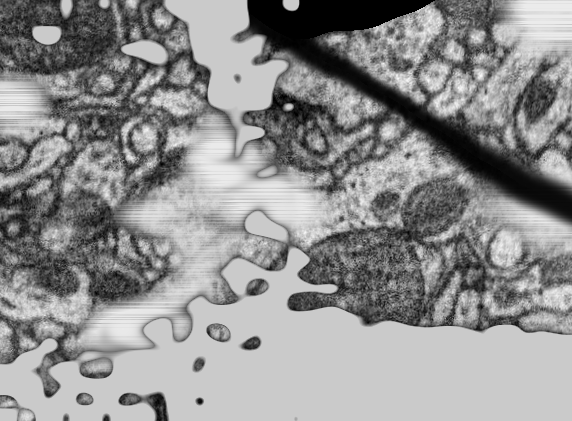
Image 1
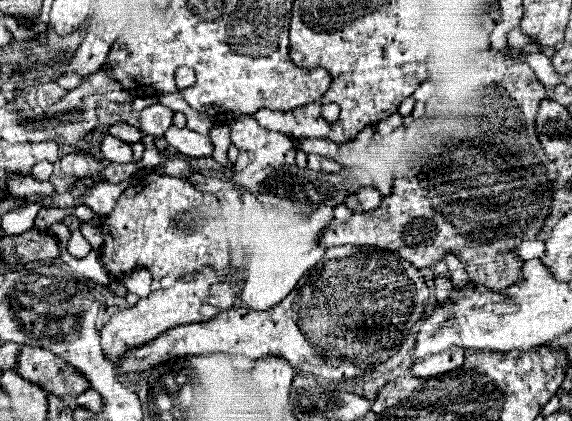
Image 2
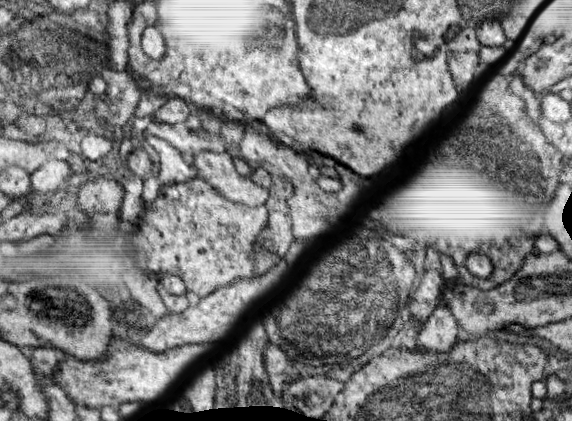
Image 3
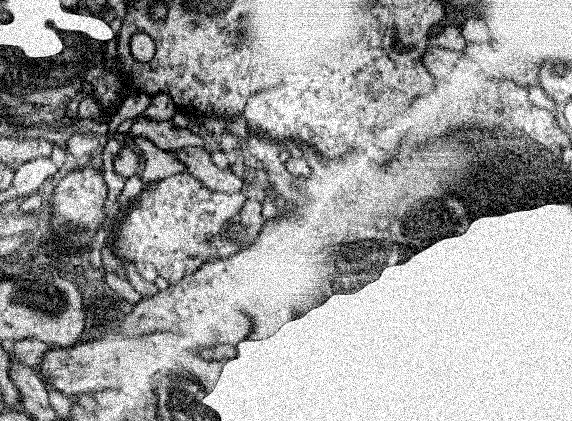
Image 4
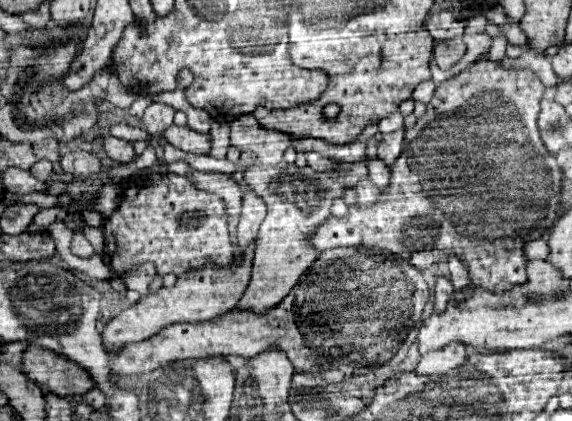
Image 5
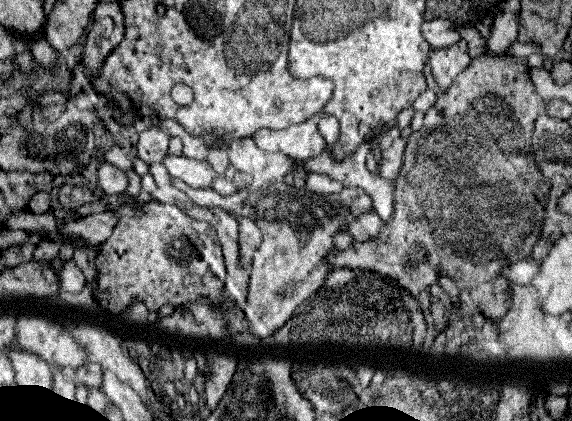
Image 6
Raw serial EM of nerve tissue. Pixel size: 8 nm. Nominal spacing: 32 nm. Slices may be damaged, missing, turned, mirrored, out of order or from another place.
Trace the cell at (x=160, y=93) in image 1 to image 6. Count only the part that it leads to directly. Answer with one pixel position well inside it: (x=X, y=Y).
(x=199, y=174)

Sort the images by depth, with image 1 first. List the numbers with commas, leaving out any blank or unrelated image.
1, 4, 3, 5, 2, 6

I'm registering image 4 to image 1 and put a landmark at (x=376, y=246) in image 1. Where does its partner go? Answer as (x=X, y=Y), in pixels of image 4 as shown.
(x=375, y=257)

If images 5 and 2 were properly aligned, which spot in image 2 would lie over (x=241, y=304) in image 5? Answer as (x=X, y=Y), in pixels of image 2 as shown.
(x=241, y=304)

